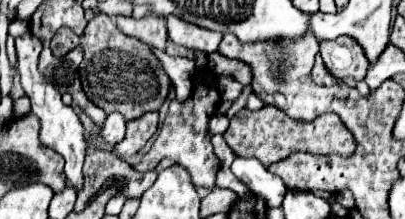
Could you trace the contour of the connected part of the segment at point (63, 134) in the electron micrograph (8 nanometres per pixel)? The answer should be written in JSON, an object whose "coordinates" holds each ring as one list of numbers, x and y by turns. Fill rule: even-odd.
{"coordinates":[[24,34,20,38,16,38,16,52,18,52,18,72,20,72,20,80,22,80,22,88,26,92,26,96,32,102,32,114,38,116,40,120,40,142,52,150,56,150,60,156,64,156,66,166,64,172,68,176,68,182,76,188,82,190,84,178,82,178,82,164,84,164,84,156,86,156,86,136,84,136,84,126,78,118,78,114,66,106,60,98,60,92,38,72,38,56,42,50,42,42,40,38,36,38,34,34]]}

